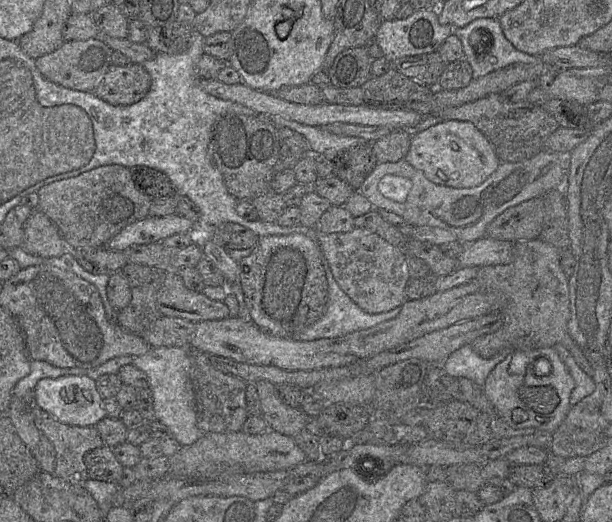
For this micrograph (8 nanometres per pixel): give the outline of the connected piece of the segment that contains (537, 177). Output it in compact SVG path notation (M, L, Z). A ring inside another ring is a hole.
M544 150L520 162L501 162L483 183L472 188L435 184L405 159L377 163L358 191L375 209L393 212L414 227L440 227L454 233L457 241L472 243L486 235L488 225L502 212L532 198L542 197L550 190L563 189L565 179L560 155Z

